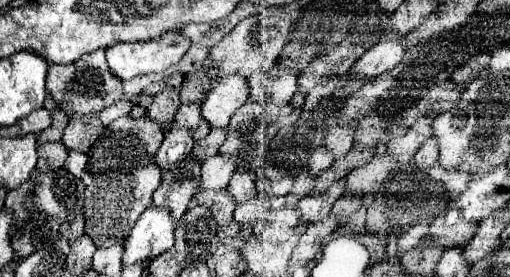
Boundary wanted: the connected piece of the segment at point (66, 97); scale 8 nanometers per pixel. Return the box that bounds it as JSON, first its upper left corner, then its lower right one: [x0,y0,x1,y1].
[46,49,122,115]

